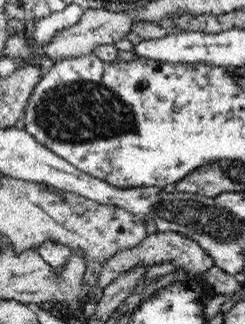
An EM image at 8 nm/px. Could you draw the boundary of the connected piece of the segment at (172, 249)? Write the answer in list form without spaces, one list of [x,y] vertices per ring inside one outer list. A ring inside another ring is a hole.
[[[176,232],[148,234],[139,245],[119,250],[111,259],[108,259],[107,263],[103,264],[97,280],[97,286],[105,289],[117,276],[120,276],[120,273],[130,270],[136,264],[142,264],[143,262],[143,264],[154,266],[154,264],[160,264],[160,262],[166,262],[166,260],[174,262],[177,268],[183,268],[184,271],[192,272],[196,281],[205,282],[205,274],[214,266],[212,257],[206,255],[206,251],[190,237]]]

